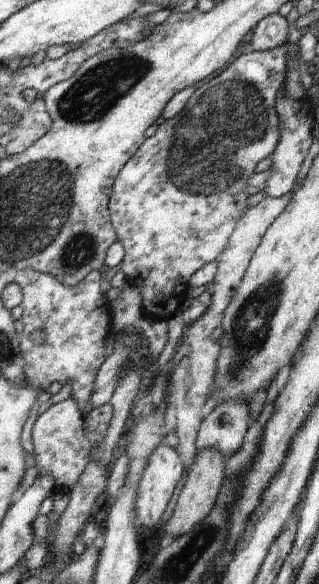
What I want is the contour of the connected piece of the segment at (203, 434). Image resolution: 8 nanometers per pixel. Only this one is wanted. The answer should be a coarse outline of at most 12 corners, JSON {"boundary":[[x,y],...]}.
{"boundary":[[247,400],[221,402],[203,418],[196,450],[225,459],[241,448],[252,422]]}

